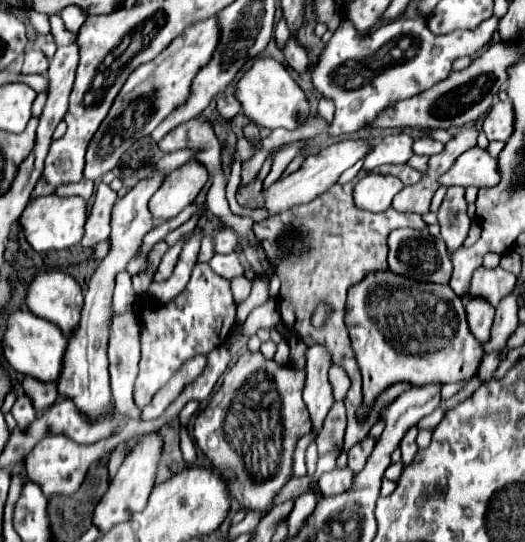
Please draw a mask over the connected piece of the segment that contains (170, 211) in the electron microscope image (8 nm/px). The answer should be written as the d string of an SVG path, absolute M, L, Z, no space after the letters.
M195 160L173 170L159 190L149 200L149 210L155 220L171 220L189 206L207 180L207 168Z

